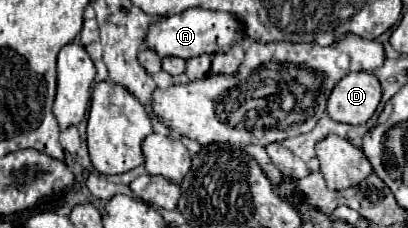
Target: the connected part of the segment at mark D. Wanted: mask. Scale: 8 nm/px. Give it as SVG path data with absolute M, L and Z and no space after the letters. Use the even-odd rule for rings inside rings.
M348 73L330 93L326 111L334 121L362 125L374 115L380 99L382 87L374 73Z

